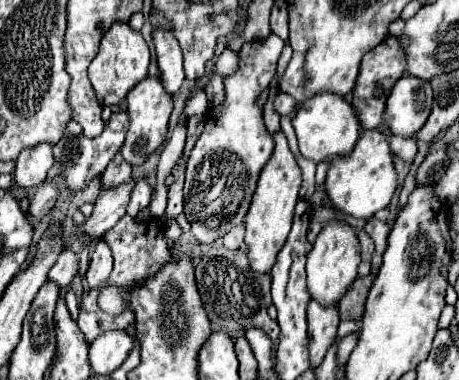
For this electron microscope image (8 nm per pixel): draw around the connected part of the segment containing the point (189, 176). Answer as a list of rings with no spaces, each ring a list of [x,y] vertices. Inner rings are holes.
[[[275,33],[265,41],[241,47],[241,63],[235,75],[225,77],[225,101],[205,113],[205,129],[195,143],[185,171],[185,217],[199,243],[213,243],[231,227],[243,225],[257,187],[259,173],[273,153],[273,137],[263,123],[263,105],[257,103],[277,71],[277,59],[285,41]]]

